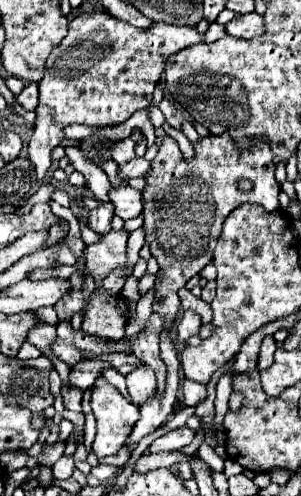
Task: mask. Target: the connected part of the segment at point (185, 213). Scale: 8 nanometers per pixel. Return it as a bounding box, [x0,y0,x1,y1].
[128,133,280,449]

